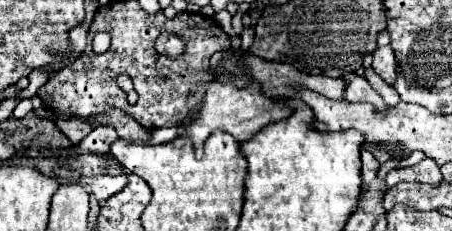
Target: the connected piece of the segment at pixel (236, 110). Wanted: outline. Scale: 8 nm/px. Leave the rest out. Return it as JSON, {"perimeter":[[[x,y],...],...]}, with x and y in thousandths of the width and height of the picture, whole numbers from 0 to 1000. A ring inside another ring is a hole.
{"perimeter":[[[467,351],[458,359],[458,394],[449,411],[440,489],[431,515],[423,515],[414,541],[400,541],[400,576],[396,593],[418,602],[431,636],[436,680],[449,680],[449,619],[462,602],[467,576],[476,567],[498,567],[507,584],[515,584],[529,619],[546,610],[551,593],[560,593],[569,567],[577,567],[586,541],[608,532],[617,515],[631,515],[644,498],[644,472],[626,446],[604,446],[591,420],[577,411],[577,385],[560,377],[542,377],[542,385],[524,385],[524,377],[507,377],[507,368],[489,368],[485,351]]]}

